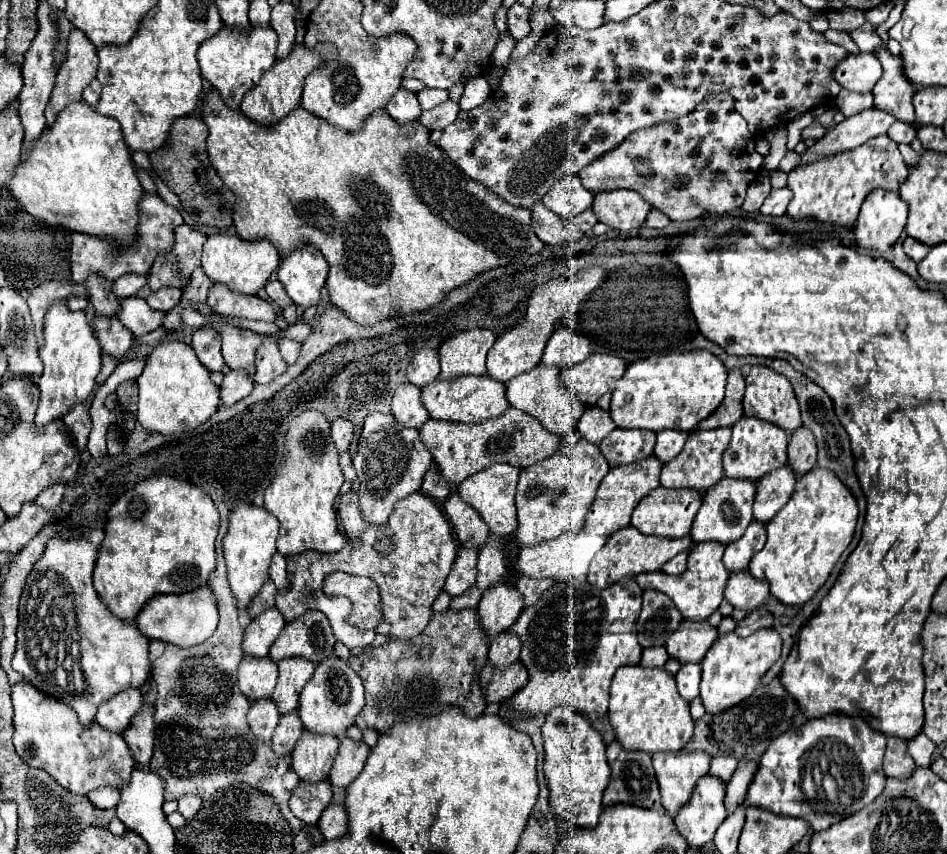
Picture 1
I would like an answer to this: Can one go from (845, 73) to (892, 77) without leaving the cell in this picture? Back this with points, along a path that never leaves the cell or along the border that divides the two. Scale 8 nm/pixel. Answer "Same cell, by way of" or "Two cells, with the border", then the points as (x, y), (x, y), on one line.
Two cells, with the border (872, 93), (874, 86), (882, 77), (883, 72), (882, 65), (880, 64), (880, 61), (878, 60), (875, 51)

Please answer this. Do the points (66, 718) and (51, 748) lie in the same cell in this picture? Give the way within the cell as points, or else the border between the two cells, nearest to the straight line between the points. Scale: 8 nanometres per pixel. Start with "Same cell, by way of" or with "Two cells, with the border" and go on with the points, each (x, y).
Same cell, by way of (52, 730)

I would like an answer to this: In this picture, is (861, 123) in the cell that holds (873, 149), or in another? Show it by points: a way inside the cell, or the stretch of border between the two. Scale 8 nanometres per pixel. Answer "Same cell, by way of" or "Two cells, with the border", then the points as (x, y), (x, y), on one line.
Two cells, with the border (799, 165), (813, 164), (818, 162), (818, 160), (853, 150), (870, 140), (870, 138), (887, 134)

